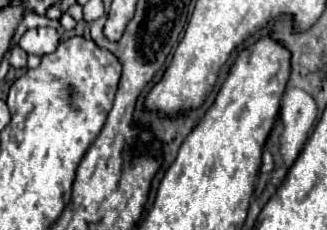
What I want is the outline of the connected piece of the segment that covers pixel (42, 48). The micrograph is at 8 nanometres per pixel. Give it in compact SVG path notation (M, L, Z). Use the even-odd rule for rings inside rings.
M33 28L27 30L23 34L23 38L19 40L19 46L27 52L27 54L35 54L35 56L45 56L57 50L61 42L61 34L55 28Z

